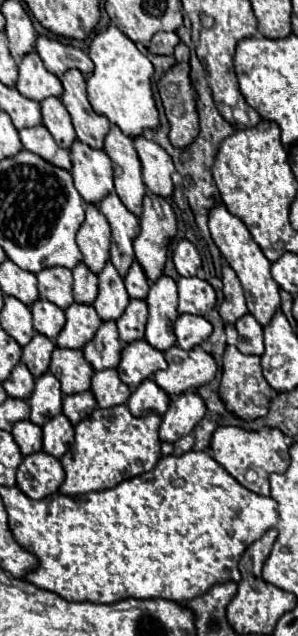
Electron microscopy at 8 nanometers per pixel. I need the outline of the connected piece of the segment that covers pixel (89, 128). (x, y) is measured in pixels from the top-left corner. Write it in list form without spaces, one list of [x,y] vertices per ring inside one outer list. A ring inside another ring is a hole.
[[[67,70],[61,76],[61,84],[65,88],[61,100],[71,114],[77,138],[91,148],[103,150],[105,136],[107,136],[111,124],[109,124],[109,120],[103,120],[103,116],[95,116],[95,112],[91,112],[91,104],[87,100],[87,92],[85,92],[85,88],[87,88],[85,76],[79,70]]]

